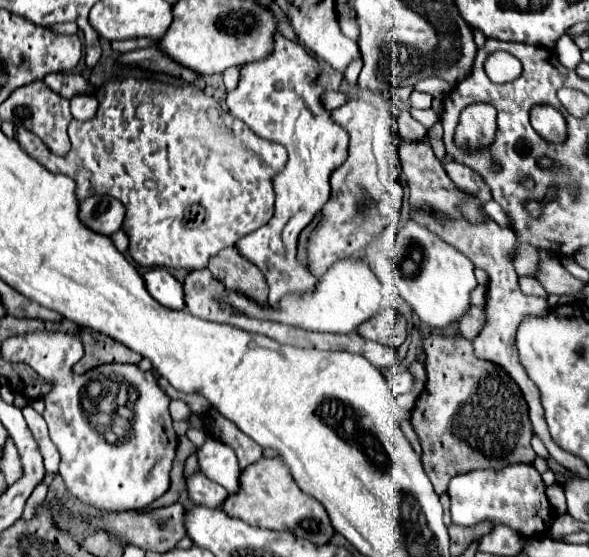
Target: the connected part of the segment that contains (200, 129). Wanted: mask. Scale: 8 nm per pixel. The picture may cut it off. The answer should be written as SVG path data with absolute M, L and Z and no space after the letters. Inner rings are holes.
M146 79L106 81L96 93L100 107L90 121L70 123L72 149L66 157L54 155L34 133L20 127L16 139L20 147L52 173L64 173L76 181L76 197L112 195L124 209L124 233L128 233L128 253L142 267L166 269L204 269L216 253L232 247L240 237L256 231L274 211L272 177L284 169L288 153L280 143L256 137L248 125L230 117L226 109L202 89L166 85Z

